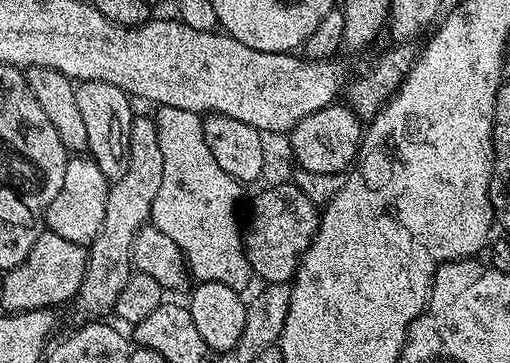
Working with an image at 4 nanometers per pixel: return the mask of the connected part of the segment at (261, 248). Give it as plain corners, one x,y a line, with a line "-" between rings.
293,181
264,188
255,197
254,204
250,207
250,220
245,220
244,223
244,242
251,272
257,278
259,275
263,284
290,283
298,272
298,262
302,260
302,254
305,253
314,240
319,218
319,208
301,192

